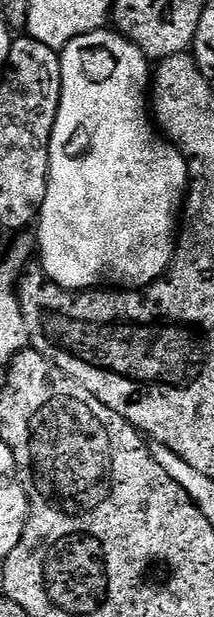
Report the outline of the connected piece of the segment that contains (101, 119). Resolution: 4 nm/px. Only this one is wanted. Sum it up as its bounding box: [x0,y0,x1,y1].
[37,29,187,291]

